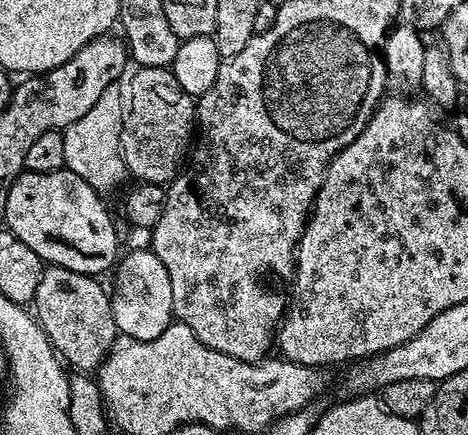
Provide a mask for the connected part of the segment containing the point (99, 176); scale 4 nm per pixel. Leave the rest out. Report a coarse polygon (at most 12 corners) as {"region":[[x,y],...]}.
{"region":[[107,87],[62,128],[66,170],[108,193],[128,170],[125,95]]}

